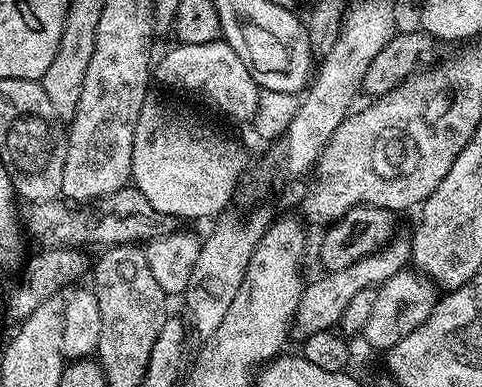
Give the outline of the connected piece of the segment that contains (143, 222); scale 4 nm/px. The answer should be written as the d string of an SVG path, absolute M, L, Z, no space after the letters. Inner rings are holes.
M131 184L90 204L78 206L66 200L56 200L37 202L26 209L26 233L31 233L36 247L52 252L64 248L83 248L88 245L86 242L96 242L99 248L146 244L157 236L172 234L177 228L177 219L165 212L157 212L157 208L153 208L153 204L149 204L149 200L145 200L145 196L141 196L141 192Z

